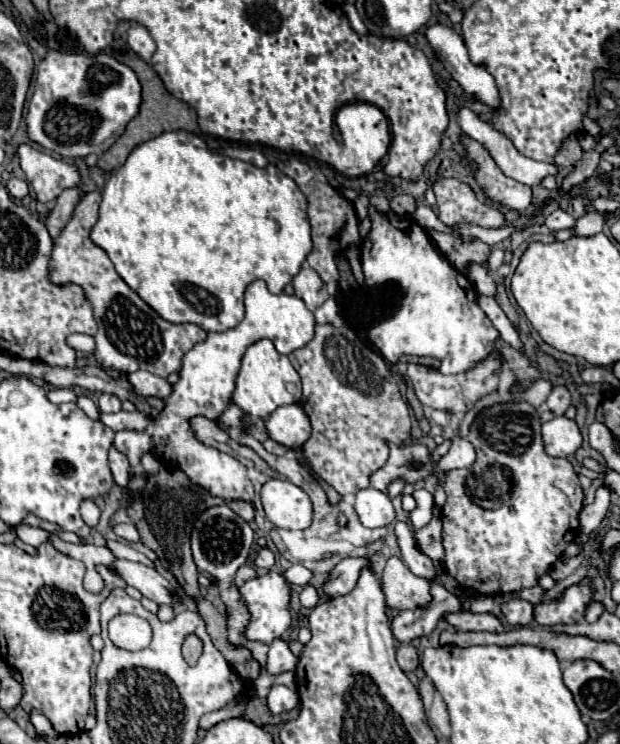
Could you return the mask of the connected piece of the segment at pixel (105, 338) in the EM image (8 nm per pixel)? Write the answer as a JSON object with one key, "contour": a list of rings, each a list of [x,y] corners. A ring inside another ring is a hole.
{"contour":[[[87,191],[81,195],[73,217],[53,239],[49,281],[55,285],[79,285],[85,291],[87,301],[93,305],[93,317],[99,325],[93,355],[105,369],[113,369],[121,375],[139,369],[153,375],[171,375],[181,369],[185,353],[199,341],[207,339],[207,333],[197,325],[175,325],[165,321],[117,275],[107,253],[89,239],[89,231],[97,221],[99,203],[99,191]]]}

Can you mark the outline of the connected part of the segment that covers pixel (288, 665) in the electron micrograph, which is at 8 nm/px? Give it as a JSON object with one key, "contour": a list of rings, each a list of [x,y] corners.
{"contour":[[[275,639],[269,647],[267,661],[265,661],[263,669],[271,675],[279,675],[285,671],[293,671],[295,665],[297,665],[297,657],[289,651],[287,643],[283,639]]]}

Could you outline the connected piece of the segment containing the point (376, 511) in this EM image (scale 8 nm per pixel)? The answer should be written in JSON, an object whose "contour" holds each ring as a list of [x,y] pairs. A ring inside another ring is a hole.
{"contour":[[[373,487],[361,489],[357,493],[355,511],[357,511],[361,523],[369,529],[387,527],[389,523],[395,521],[395,511],[393,511],[391,499]]]}

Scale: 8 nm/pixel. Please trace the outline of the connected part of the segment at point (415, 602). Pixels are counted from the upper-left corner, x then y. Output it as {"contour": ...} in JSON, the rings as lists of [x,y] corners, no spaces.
{"contour":[[[391,557],[381,575],[381,589],[389,609],[415,609],[431,601],[429,595],[431,581],[415,577],[399,557]]]}

